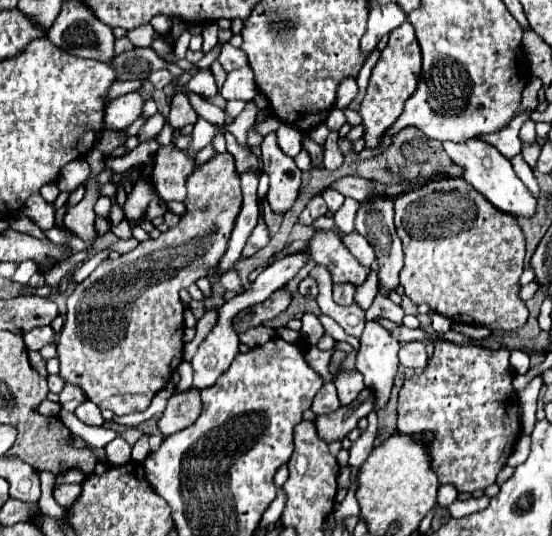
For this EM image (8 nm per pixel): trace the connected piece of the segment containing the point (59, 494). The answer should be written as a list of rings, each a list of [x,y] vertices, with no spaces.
[[[60,484],[54,490],[54,498],[62,508],[70,508],[80,496],[80,490],[82,490],[82,484]]]

